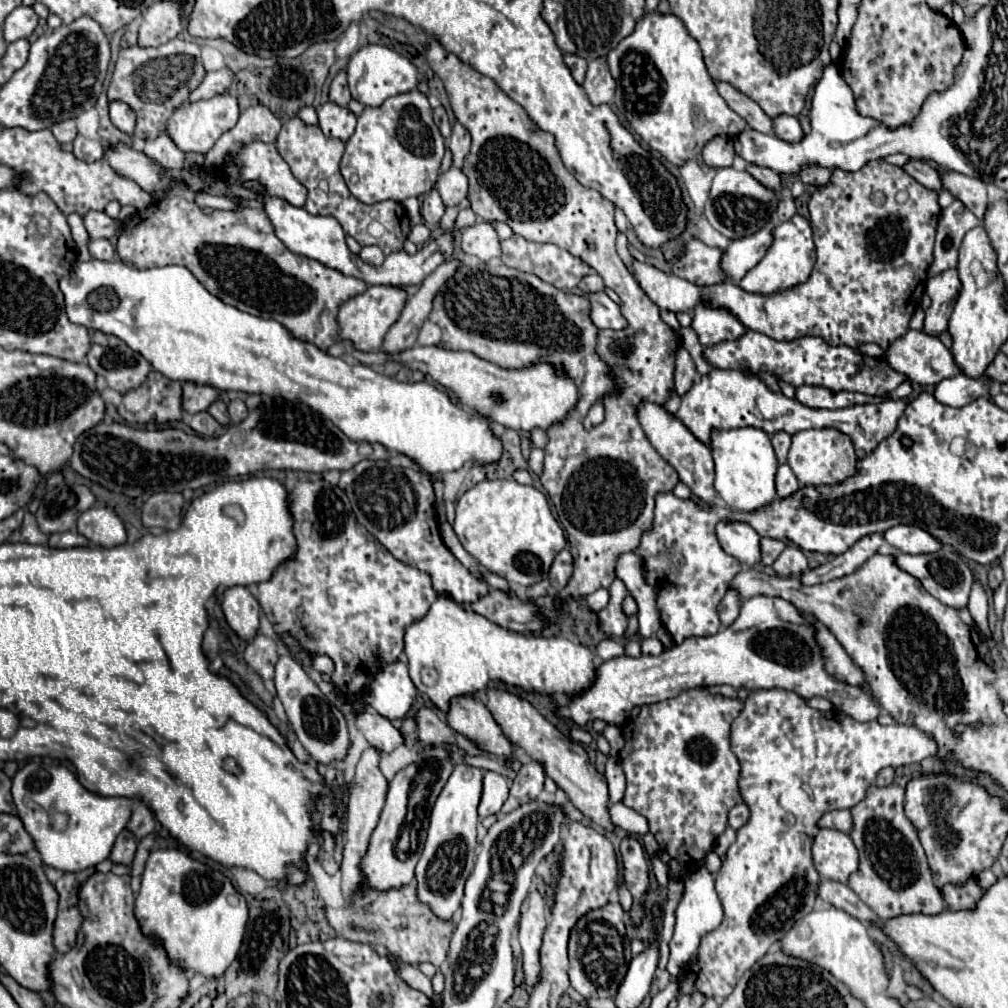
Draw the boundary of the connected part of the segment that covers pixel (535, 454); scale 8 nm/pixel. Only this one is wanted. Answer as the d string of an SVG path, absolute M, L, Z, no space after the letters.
M533 446L531 448L531 456L529 456L529 468L535 472L535 474L541 474L543 472L543 450Z

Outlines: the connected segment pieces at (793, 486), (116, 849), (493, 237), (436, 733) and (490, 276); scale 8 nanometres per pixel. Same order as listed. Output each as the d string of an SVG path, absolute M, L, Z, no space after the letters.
M781 464L781 466L777 468L775 488L777 488L777 496L779 496L779 498L785 498L785 496L793 494L793 492L799 488L799 482L797 482L793 470L789 468L789 464Z
M123 830L113 844L109 858L115 864L131 864L135 858L135 850L137 850L137 838L129 830Z
M483 220L463 230L461 246L463 246L465 254L473 254L483 262L501 256L501 246L499 246L497 232L495 232L493 224L483 222Z
M419 708L417 714L417 736L421 742L427 744L455 744L457 748L465 750L471 756L481 756L483 750L475 746L475 742L467 742L463 734L449 728L447 722L427 722L427 708Z
M479 262L471 266L461 266L455 276L447 280L443 290L433 300L433 310L423 322L417 342L421 346L435 344L445 350L471 350L473 354L479 354L479 358L487 358L497 366L507 366L515 370L519 370L519 366L531 366L535 362L551 362L553 366L565 366L563 372L569 378L575 378L575 384L579 386L579 402L575 404L575 412L585 416L597 400L617 390L615 376L595 350L597 332L599 328L589 318L589 298L585 294L567 294L543 282L535 274L509 268L501 262Z

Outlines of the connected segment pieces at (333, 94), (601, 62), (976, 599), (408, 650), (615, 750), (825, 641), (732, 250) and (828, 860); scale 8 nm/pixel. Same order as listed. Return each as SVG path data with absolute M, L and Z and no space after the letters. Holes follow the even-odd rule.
M341 70L333 82L331 82L331 92L329 92L329 100L339 104L339 106L347 106L347 102L351 100L351 94L349 94L349 86L347 86L347 72Z
M595 58L589 62L583 88L593 104L611 104L615 94L615 80L609 72L605 58Z
M975 578L973 580L973 588L971 588L971 596L969 596L969 612L973 616L973 622L979 630L979 634L983 634L983 638L991 636L989 630L989 622L987 622L987 612L989 612L989 602L987 602L987 594L983 590L983 584Z
M441 594L431 604L429 612L419 622L413 622L411 626L407 626L403 638L405 638L405 654L407 654L407 662L409 662L409 676L415 684L415 688L419 692L423 692L435 704L435 708L439 708L441 712L447 712L451 698L461 696L461 694L473 694L475 690L485 690L489 686L489 682L501 680L501 682L507 682L513 686L521 686L523 690L545 692L545 694L561 692L561 694L573 696L573 694L587 690L595 680L593 652L587 646L575 644L561 636L535 638L535 636L523 636L517 632L503 630L501 626L489 622L487 618L483 618L475 612L463 610L459 604L455 604L445 594ZM423 670L435 670L435 676L437 676L435 684L427 686L421 680Z
M607 725L602 734L609 742L609 755L612 757L618 757L619 752L622 750L625 744L625 740L621 734L620 729L613 725Z
M813 620L815 628L817 628L817 642L821 644L823 652L825 652L825 658L829 660L827 662L827 670L837 678L837 680L843 680L843 682L849 682L849 684L863 684L869 690L867 682L865 682L865 676L863 672L853 664L853 660L849 658L849 654L843 650L843 646L837 642L837 638L823 626L819 624L817 620Z
M769 222L765 228L755 232L753 236L737 238L723 248L723 258L721 258L721 270L725 274L725 280L739 282L747 270L751 270L767 252L767 248L773 242L773 224Z
M821 828L813 838L813 862L819 870L821 878L847 882L849 874L853 874L859 866L859 854L851 838L839 830Z

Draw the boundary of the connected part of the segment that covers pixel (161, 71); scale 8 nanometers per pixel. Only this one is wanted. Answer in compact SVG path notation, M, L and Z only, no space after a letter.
M175 38L155 48L123 48L119 52L115 72L109 84L109 98L121 98L137 114L133 136L153 140L165 132L167 118L189 98L189 94L203 82L205 70L201 66L201 48L183 38Z

